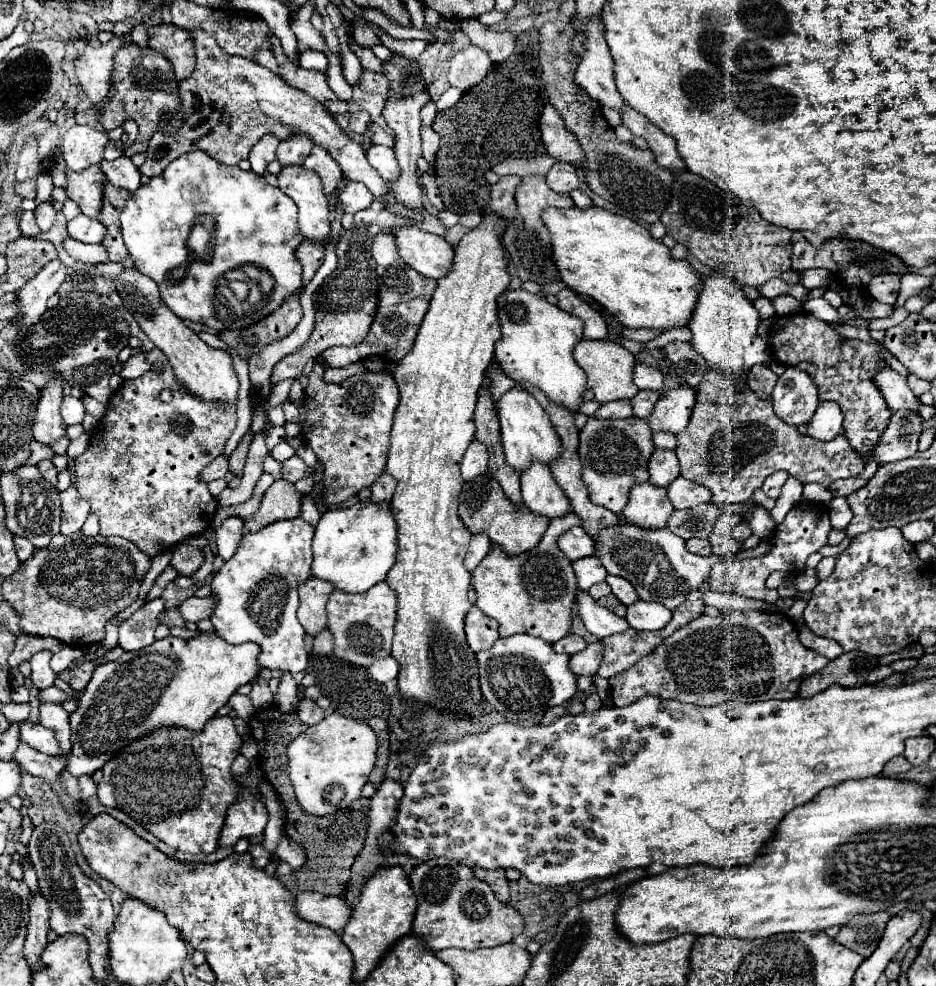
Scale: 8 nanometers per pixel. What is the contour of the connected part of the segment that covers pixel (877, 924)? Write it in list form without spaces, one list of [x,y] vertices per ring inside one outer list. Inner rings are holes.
[[[888,912],[858,914],[856,918],[852,918],[848,924],[844,924],[840,928],[840,932],[836,934],[834,940],[838,944],[848,946],[850,950],[858,952],[860,956],[868,958],[876,950],[888,920],[890,920]]]

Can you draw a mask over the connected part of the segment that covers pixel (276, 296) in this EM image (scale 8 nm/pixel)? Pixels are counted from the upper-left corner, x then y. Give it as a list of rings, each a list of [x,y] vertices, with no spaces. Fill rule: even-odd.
[[[192,152],[192,154],[182,154],[172,162],[160,176],[154,176],[146,186],[140,186],[126,202],[122,210],[122,234],[126,248],[130,256],[134,258],[136,270],[152,278],[158,288],[160,288],[160,298],[168,304],[168,308],[182,320],[192,320],[192,322],[202,322],[214,332],[224,332],[224,330],[238,330],[238,328],[248,328],[252,322],[244,314],[238,314],[234,310],[236,306],[232,296],[222,296],[218,294],[218,284],[224,282],[222,274],[228,270],[234,270],[244,264],[258,264],[260,268],[268,270],[270,276],[274,278],[274,290],[272,290],[272,312],[282,306],[282,302],[300,290],[302,286],[302,266],[296,258],[296,248],[302,244],[304,236],[300,234],[298,228],[298,214],[296,214],[296,204],[280,190],[270,186],[262,176],[256,172],[240,170],[238,166],[224,166],[222,162],[216,162],[208,158],[204,152]],[[200,216],[212,216],[216,220],[214,226],[214,254],[210,262],[196,260],[188,246],[188,234],[192,226],[198,222]]]

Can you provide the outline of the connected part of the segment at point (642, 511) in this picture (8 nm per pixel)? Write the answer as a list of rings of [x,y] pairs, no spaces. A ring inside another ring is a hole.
[[[642,482],[630,488],[630,500],[622,510],[622,516],[636,526],[664,528],[672,512],[674,508],[668,500],[666,488]]]

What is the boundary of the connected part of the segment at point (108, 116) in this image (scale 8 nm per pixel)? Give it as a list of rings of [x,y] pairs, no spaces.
[[[136,44],[122,46],[114,56],[114,68],[112,68],[112,84],[108,90],[108,102],[98,112],[100,124],[106,132],[122,126],[126,120],[134,120],[140,128],[136,142],[126,148],[126,156],[134,156],[138,152],[146,152],[150,138],[158,132],[158,128],[164,130],[164,134],[176,134],[180,126],[184,124],[184,114],[178,98],[178,86],[180,80],[172,72],[172,64],[166,58],[166,54],[156,52],[152,48],[140,48]]]

